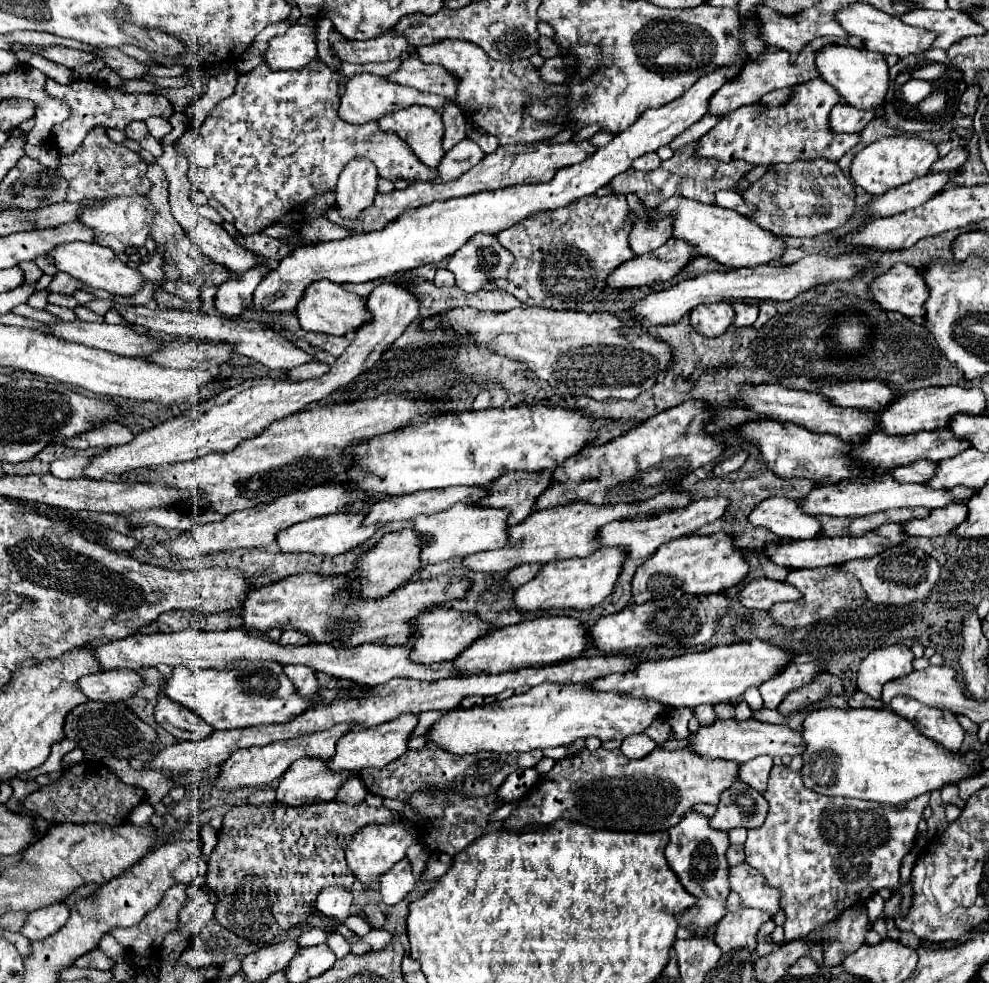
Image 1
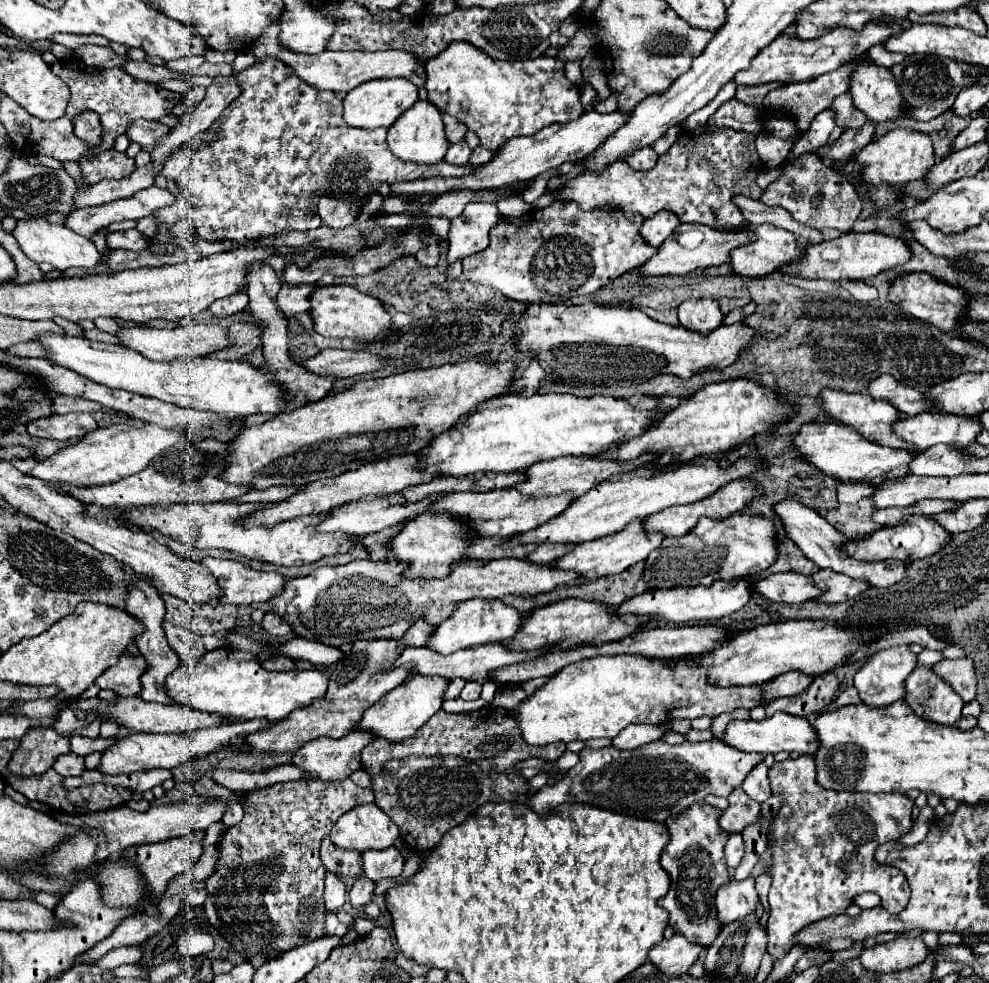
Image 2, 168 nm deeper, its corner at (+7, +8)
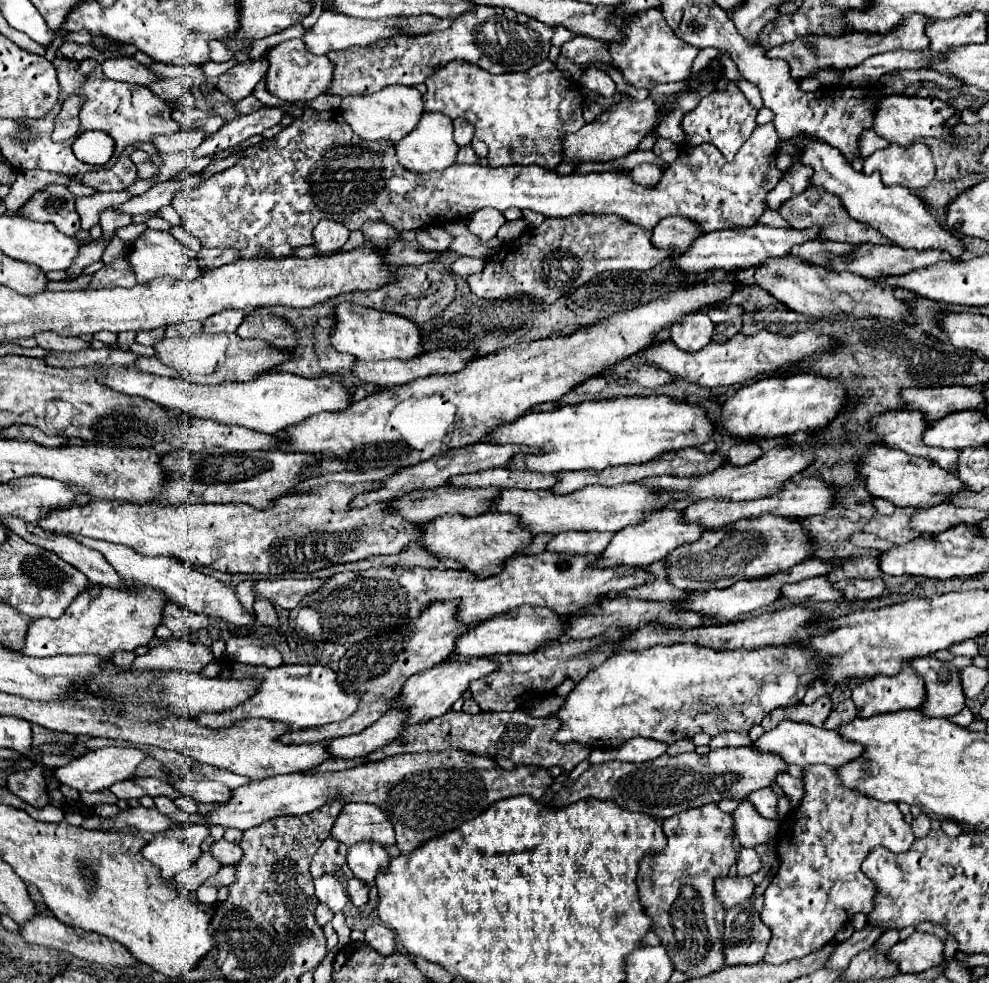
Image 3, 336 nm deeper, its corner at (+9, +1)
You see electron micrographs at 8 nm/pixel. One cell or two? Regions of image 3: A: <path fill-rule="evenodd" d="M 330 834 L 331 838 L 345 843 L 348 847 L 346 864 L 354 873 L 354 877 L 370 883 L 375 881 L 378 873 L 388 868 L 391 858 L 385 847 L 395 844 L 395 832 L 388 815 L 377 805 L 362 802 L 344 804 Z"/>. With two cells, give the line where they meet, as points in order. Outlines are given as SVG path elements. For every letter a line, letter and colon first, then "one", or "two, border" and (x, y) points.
A: two, border (348, 848), (352, 844), (359, 842), (376, 842), (384, 848)

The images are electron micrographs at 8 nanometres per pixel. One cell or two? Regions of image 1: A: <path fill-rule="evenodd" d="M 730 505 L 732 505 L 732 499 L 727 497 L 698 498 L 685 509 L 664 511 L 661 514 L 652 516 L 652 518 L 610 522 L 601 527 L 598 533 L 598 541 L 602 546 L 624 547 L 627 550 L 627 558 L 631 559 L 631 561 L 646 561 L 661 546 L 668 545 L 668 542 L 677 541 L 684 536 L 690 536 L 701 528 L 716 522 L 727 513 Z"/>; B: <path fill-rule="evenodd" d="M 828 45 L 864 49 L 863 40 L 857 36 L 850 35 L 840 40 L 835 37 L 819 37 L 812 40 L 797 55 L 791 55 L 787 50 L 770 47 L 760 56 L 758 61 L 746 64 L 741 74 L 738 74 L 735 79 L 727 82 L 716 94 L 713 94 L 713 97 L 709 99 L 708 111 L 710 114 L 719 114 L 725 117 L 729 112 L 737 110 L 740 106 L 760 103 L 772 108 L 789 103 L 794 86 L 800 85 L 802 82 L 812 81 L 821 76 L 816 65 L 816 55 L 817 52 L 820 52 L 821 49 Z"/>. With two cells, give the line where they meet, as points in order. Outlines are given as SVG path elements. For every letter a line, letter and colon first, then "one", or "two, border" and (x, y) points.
A: one
B: two, border (791, 89), (786, 87), (772, 89), (759, 100), (760, 102)

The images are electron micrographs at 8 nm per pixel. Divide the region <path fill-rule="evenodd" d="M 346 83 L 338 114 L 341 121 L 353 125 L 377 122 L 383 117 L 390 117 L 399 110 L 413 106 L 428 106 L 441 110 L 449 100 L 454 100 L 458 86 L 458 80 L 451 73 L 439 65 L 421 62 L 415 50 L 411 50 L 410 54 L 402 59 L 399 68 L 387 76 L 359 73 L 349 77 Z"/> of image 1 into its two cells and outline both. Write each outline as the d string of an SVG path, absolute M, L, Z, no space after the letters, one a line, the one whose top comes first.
M411 50L410 54L402 59L399 68L384 76L384 79L448 100L454 100L457 93L458 80L439 65L421 62L415 50Z
M374 73L355 74L353 77L349 77L346 83L346 90L340 98L338 114L341 117L341 121L353 125L377 122L383 117L390 117L391 114L397 113L399 110L406 110L413 106L428 106L441 110L449 101L445 97L438 97L430 93L421 93L419 90L386 81L384 77L375 75Z

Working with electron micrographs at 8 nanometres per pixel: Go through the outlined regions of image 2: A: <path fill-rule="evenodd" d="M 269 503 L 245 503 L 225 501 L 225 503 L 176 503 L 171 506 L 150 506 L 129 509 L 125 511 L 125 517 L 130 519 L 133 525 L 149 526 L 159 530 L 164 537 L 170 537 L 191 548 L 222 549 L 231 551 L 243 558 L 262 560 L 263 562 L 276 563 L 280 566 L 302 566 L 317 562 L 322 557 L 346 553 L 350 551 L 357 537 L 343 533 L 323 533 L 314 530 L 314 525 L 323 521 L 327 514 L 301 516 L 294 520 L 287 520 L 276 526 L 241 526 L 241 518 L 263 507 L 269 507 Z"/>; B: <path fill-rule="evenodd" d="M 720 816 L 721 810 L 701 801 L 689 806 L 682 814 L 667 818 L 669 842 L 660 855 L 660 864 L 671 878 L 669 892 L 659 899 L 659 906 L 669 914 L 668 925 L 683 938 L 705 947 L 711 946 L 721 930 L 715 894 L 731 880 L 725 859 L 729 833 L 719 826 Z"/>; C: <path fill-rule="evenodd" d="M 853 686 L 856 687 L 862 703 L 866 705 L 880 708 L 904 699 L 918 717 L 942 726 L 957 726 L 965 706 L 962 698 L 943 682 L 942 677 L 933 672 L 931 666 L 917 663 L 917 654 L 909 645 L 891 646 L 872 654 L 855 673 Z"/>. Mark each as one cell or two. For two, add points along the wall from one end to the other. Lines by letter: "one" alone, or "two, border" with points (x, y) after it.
A: one
B: one
C: two, border (917, 663), (904, 681), (904, 698)

